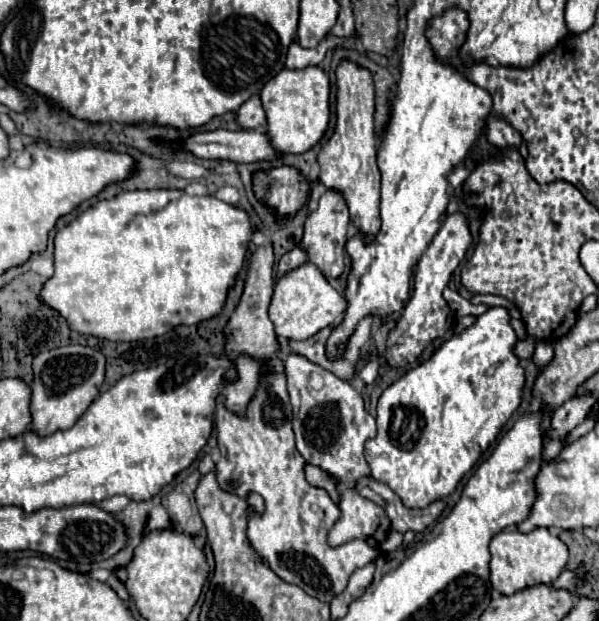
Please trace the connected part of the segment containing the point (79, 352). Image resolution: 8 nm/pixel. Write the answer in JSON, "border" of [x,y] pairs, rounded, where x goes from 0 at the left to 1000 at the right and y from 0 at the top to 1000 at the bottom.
{"border":[[[112,556],[65,568],[55,578],[52,620],[52,694],[78,704],[98,691],[115,691],[162,639],[175,610],[175,575],[139,556]]]}

